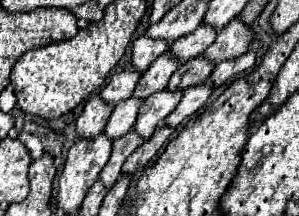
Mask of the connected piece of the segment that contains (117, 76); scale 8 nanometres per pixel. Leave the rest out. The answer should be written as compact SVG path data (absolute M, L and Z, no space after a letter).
M124 69L120 73L114 73L110 83L106 87L102 87L102 91L100 91L102 101L106 101L108 105L114 107L114 105L130 99L138 79L140 79L140 73L134 73L132 69Z

